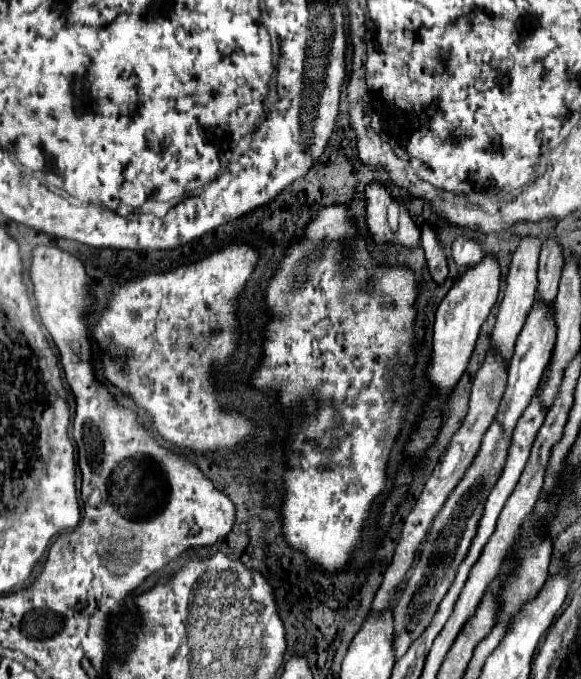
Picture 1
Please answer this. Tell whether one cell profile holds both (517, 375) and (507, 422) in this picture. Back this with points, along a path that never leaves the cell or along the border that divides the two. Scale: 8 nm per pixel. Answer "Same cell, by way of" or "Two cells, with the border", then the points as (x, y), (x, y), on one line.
Same cell, by way of (522, 380), (518, 398)

